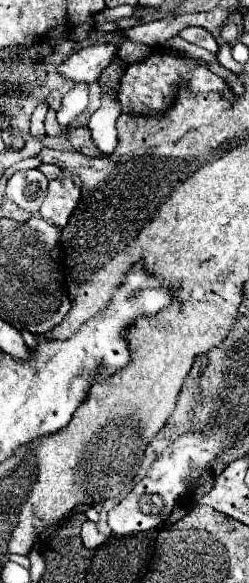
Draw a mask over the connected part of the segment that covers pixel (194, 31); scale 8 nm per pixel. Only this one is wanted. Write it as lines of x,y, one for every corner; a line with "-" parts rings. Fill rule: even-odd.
188,26
188,28
180,30
178,36
184,38
186,42
190,42
190,44
196,44
196,46
202,46
202,48
210,50
212,54
218,52
218,42
214,40
214,36
212,36
206,28
200,28
200,26

